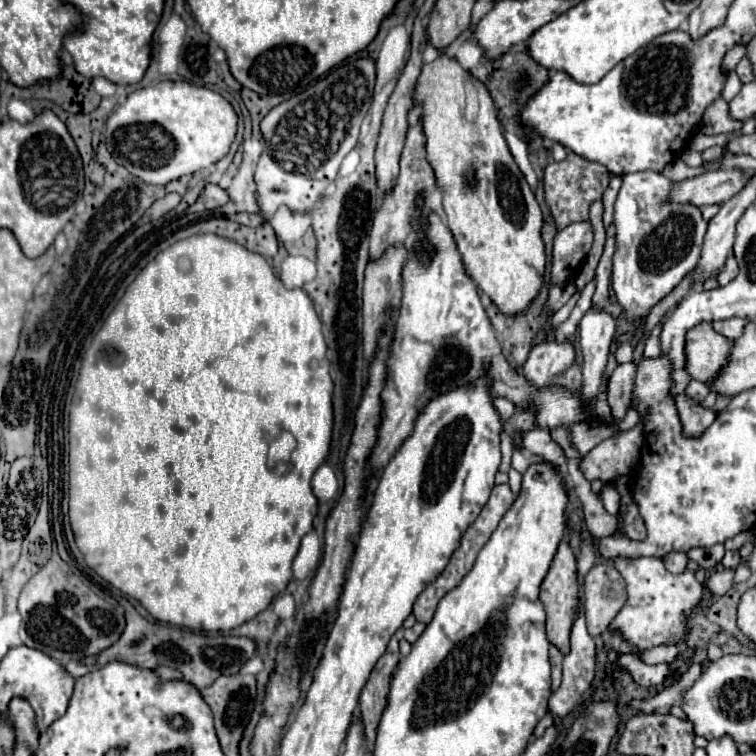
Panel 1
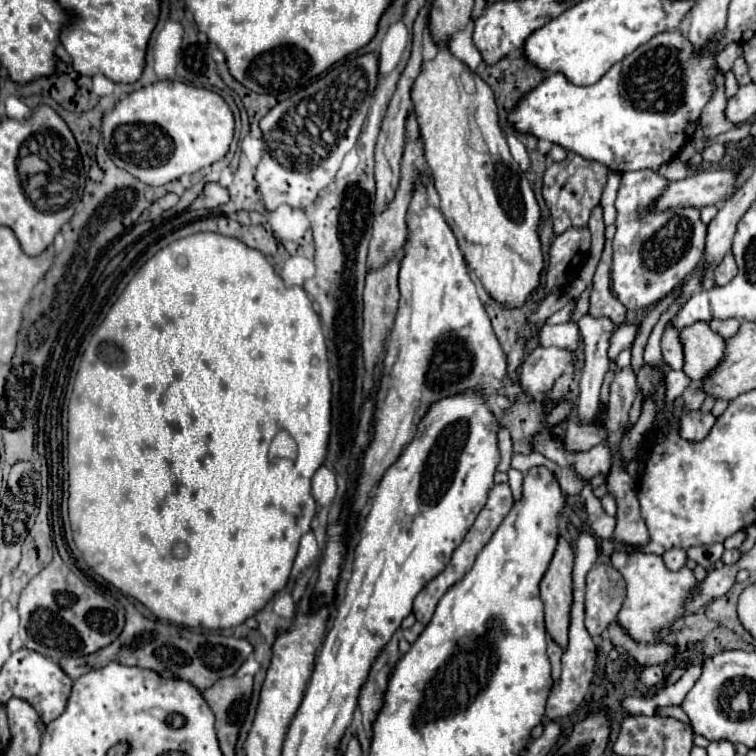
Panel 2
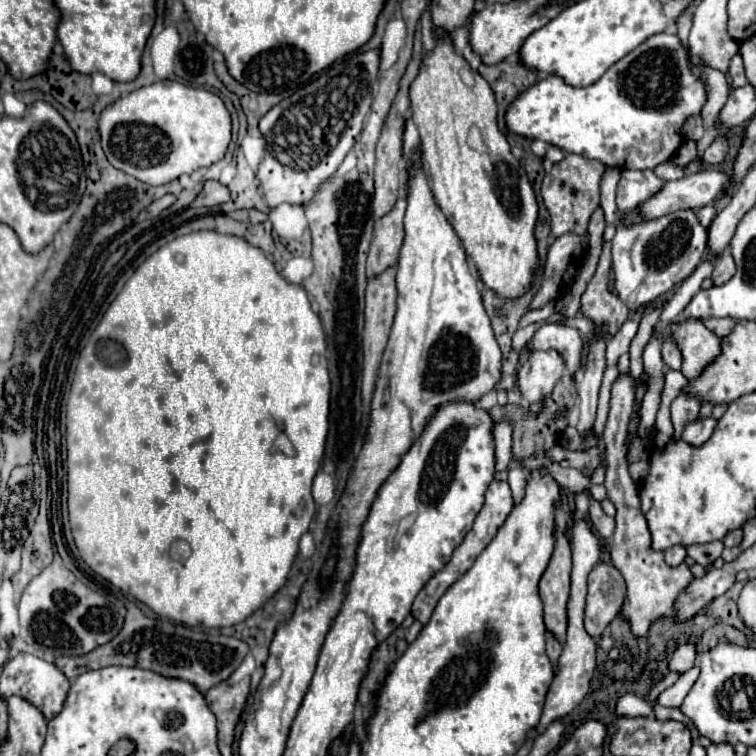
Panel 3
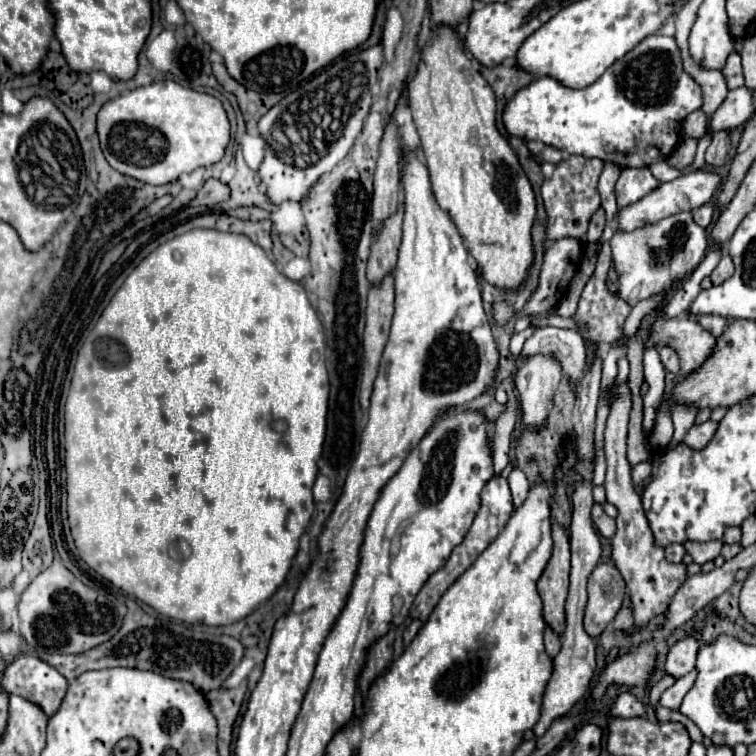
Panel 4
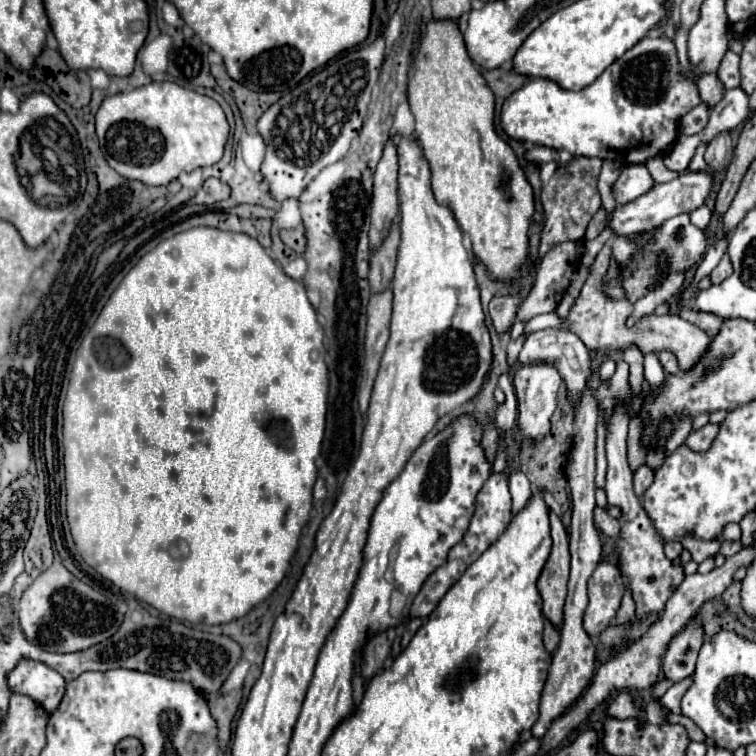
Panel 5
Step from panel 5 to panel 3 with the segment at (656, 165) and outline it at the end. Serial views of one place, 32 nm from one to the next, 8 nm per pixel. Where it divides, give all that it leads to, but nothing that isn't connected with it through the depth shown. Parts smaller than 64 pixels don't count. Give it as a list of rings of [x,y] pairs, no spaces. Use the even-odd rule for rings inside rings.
[[[666,162],[666,164],[658,164],[658,168],[652,170],[658,178],[662,178],[664,182],[668,180],[678,180],[684,176],[684,170],[680,166],[674,166],[672,162]]]

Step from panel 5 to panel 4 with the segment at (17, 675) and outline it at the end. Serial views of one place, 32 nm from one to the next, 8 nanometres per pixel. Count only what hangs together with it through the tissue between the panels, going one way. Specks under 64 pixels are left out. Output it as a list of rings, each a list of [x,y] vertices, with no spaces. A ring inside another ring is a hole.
[[[22,654],[14,664],[6,668],[2,688],[8,694],[18,694],[32,700],[48,716],[52,716],[62,704],[68,682],[56,668],[52,668],[44,660]]]

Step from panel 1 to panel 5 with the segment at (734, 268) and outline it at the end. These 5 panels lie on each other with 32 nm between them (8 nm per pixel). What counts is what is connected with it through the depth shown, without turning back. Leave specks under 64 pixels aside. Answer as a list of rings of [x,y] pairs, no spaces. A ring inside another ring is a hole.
[[[724,254],[722,260],[720,260],[720,264],[712,270],[710,280],[712,280],[712,284],[720,284],[720,282],[722,282],[724,278],[728,278],[730,274],[732,274],[732,262],[730,262],[728,254]]]

